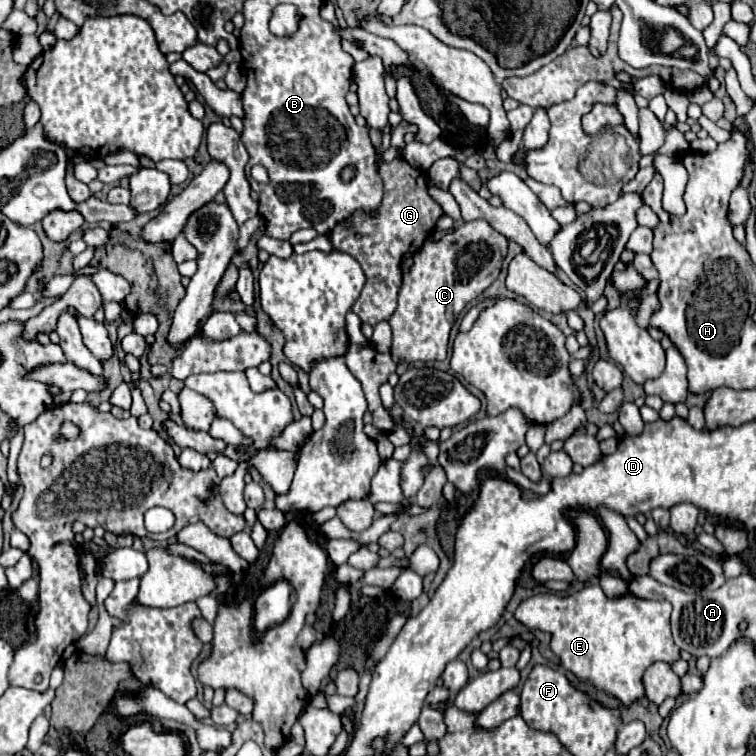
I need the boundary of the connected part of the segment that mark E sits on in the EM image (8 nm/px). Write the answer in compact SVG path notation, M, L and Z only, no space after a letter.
M586 585L582 591L572 593L568 597L560 597L554 593L532 595L518 605L514 617L528 629L540 629L544 633L550 633L552 653L560 657L560 665L566 671L570 671L578 681L594 685L596 689L618 699L624 707L630 707L632 703L644 697L642 677L652 663L656 661L674 663L676 659L680 659L680 649L674 645L670 633L670 613L672 613L672 605L668 601L640 599L632 593L610 599L604 595L600 585Z

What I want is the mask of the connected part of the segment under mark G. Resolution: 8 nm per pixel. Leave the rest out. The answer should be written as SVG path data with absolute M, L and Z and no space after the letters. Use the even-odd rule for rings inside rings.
M394 159L390 163L380 161L380 175L384 181L384 201L380 205L382 215L376 215L374 219L372 217L360 219L358 223L354 223L352 229L348 229L354 231L350 235L348 233L344 235L342 233L344 229L340 227L334 227L328 233L332 247L352 255L366 273L366 285L356 303L352 305L352 311L362 319L362 323L368 325L376 325L380 321L390 319L390 315L396 309L396 295L402 281L400 263L408 253L408 249L412 255L422 247L424 239L434 229L434 221L442 215L440 205L428 195L426 189L428 181L424 171L414 169L404 159Z

